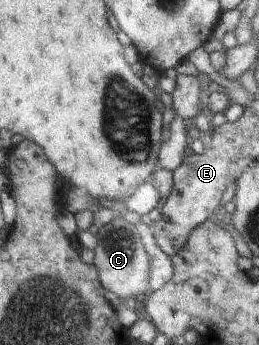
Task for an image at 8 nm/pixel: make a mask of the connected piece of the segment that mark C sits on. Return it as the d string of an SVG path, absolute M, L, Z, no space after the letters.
M115 215L108 224L98 228L94 249L94 267L99 272L103 288L115 292L122 302L127 298L145 298L150 290L150 258L143 246L136 225Z

